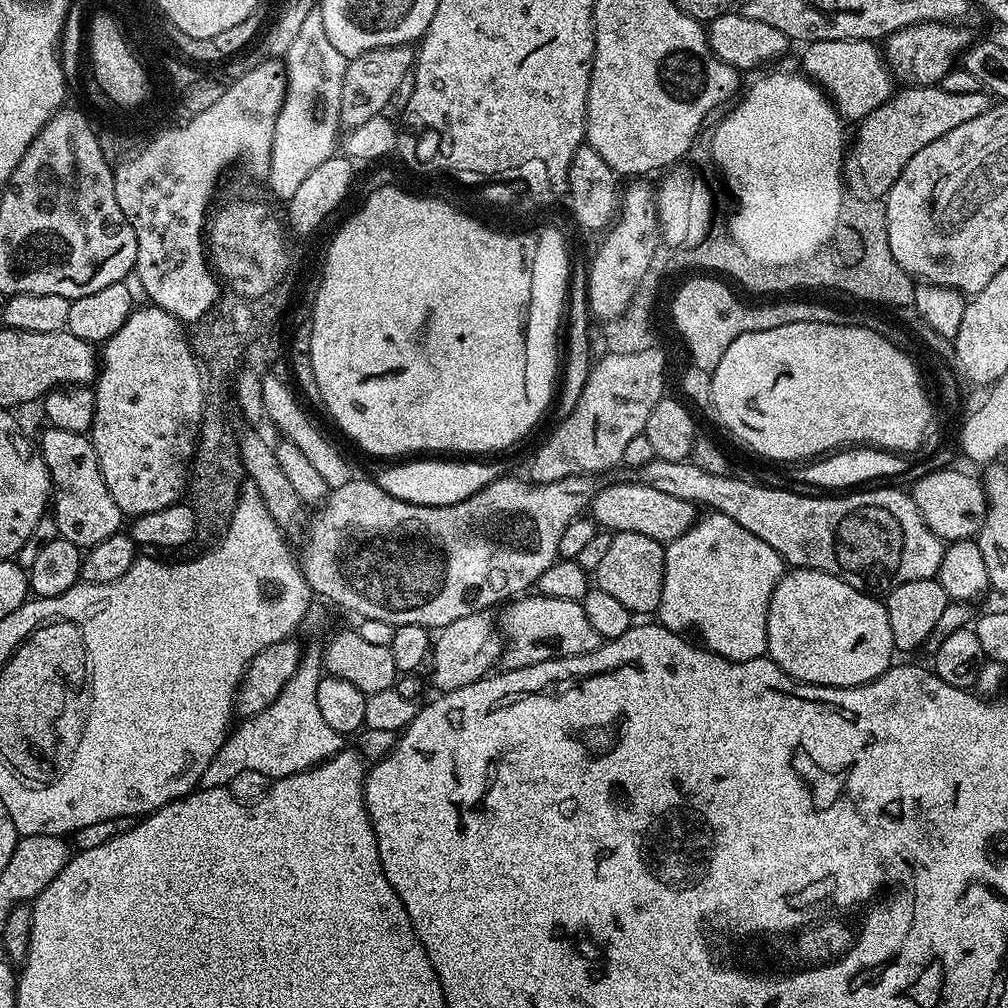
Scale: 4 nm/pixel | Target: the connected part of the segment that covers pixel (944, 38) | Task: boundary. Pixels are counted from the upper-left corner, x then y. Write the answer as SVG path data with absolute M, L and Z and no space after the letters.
M931 20L929 24L915 24L906 26L894 34L886 37L882 44L882 51L888 67L897 77L904 82L911 82L916 86L936 86L941 78L953 68L957 67L958 61L963 57L969 44L973 43L966 29L960 28L959 23L940 23Z

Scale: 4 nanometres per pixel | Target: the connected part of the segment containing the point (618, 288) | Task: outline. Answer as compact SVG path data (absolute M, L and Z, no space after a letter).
M636 178L629 183L632 185L625 192L623 189L618 217L607 231L606 235L608 237L597 246L596 253L593 254L592 258L590 256L590 263L587 265L588 307L591 315L597 321L617 320L631 306L631 298L635 287L638 286L639 279L645 273L650 260L654 258L656 248L661 247L662 237L656 223L656 210L654 207L654 188L651 183L648 185L648 182L647 179Z

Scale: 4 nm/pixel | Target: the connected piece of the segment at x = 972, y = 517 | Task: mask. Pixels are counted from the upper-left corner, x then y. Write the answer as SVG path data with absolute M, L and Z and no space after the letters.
M949 466L939 471L926 473L920 480L911 485L910 495L915 500L926 526L940 540L951 542L953 540L971 540L980 531L980 524L984 521L984 511L988 509L988 503L984 497L984 486L979 479L976 480L968 472L955 472L955 467Z

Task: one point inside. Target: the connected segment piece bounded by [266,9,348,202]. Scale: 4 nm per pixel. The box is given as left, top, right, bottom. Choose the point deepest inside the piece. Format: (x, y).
(306, 134)

